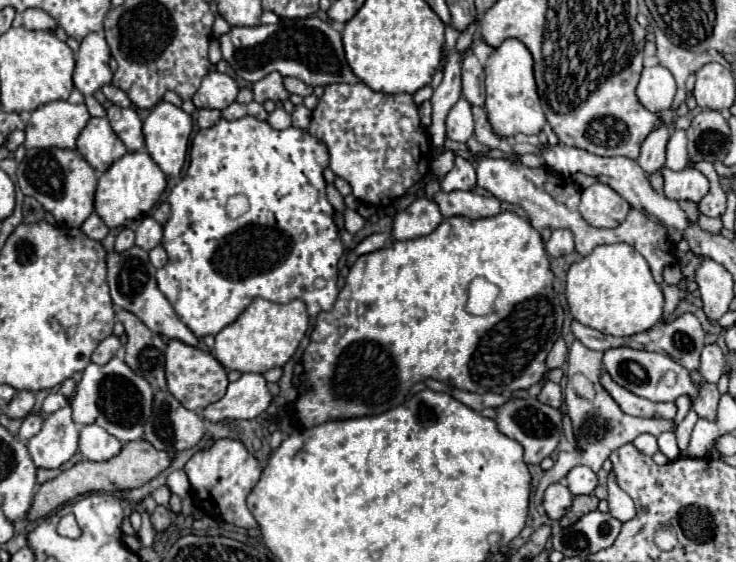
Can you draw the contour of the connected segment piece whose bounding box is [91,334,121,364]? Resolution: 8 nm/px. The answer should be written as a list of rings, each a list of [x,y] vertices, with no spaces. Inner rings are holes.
[[[111,334],[109,338],[105,338],[105,340],[95,348],[95,352],[93,352],[91,360],[93,360],[93,362],[97,362],[97,364],[105,364],[105,362],[109,362],[109,360],[117,354],[117,350],[119,350],[119,348],[121,348],[119,338],[117,338],[115,334]]]

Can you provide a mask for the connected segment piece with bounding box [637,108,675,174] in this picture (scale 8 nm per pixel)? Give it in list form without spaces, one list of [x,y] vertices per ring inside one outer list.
[[[671,108],[659,112],[661,126],[657,126],[641,144],[641,154],[639,154],[637,162],[647,174],[657,172],[665,164],[665,146],[669,140],[669,126],[673,124],[673,118],[675,118],[675,114]]]

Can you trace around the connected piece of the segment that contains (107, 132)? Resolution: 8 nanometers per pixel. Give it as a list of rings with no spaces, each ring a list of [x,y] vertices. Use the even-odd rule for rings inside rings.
[[[91,118],[77,138],[79,154],[103,174],[115,160],[119,160],[127,150],[121,140],[113,134],[107,118]]]

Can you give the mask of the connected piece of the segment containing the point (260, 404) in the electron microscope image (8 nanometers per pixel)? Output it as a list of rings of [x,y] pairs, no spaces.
[[[241,374],[239,380],[229,382],[227,392],[217,402],[203,408],[203,418],[219,422],[225,418],[251,420],[265,414],[271,404],[267,382],[261,374]]]

